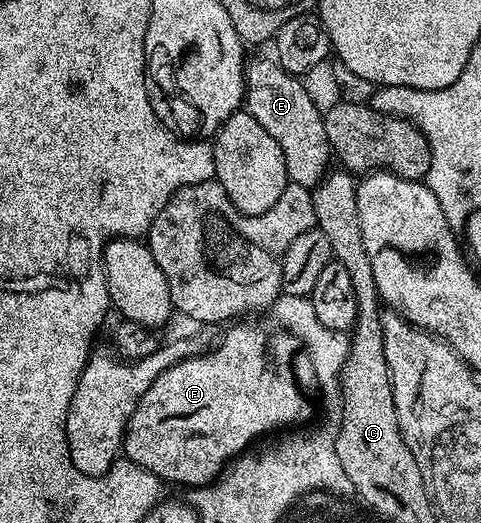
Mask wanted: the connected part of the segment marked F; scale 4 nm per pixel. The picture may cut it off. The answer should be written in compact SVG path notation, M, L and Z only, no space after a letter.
M250 321L227 326L215 351L182 357L179 363L171 362L166 371L148 385L148 393L140 397L136 413L132 413L126 426L126 435L122 439L125 458L155 475L159 481L202 489L219 478L231 461L251 450L255 446L254 439L269 431L281 432L311 422L309 419L314 411L294 380L294 336L285 329L269 331L246 322Z

